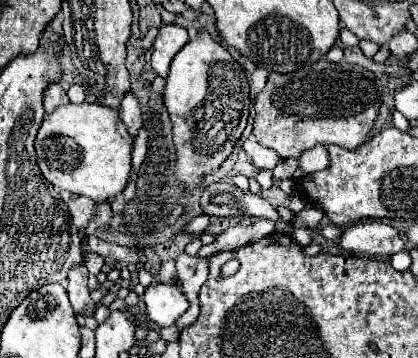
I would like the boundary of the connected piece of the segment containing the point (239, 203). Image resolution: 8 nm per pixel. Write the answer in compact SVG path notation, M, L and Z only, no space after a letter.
M231 180L209 184L201 194L201 208L211 218L253 216L269 218L273 222L279 220L279 214L265 198L251 192L243 192Z

